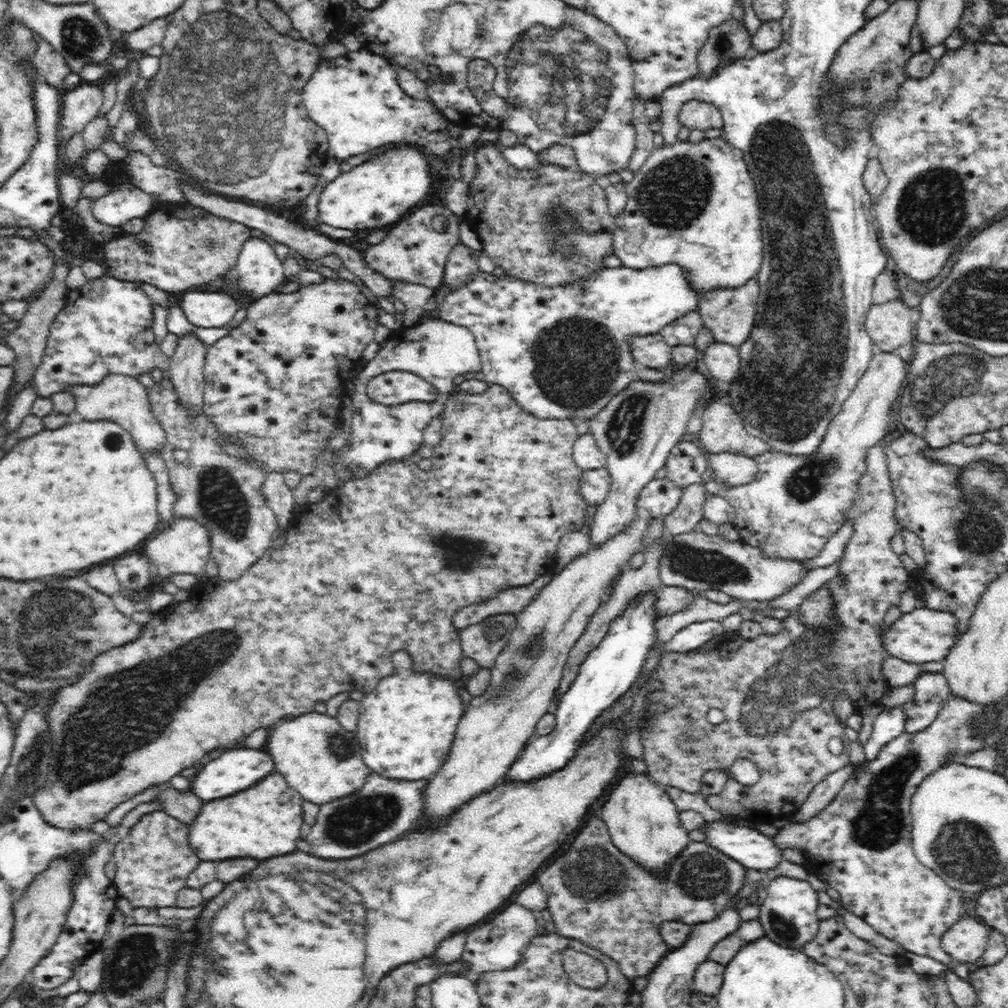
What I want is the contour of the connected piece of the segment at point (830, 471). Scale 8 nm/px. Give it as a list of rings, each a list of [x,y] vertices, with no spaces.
[[[876,351],[866,374],[844,401],[840,412],[828,424],[818,449],[806,456],[775,451],[756,455],[754,459],[757,473],[753,481],[730,488],[722,494],[736,509],[736,518],[732,523],[738,529],[738,540],[758,547],[760,554],[768,558],[780,557],[798,561],[818,556],[824,544],[842,528],[846,518],[852,516],[857,488],[866,470],[867,452],[881,443],[881,439],[887,434],[890,408],[896,396],[901,394],[900,386],[906,378],[906,362],[900,356]]]

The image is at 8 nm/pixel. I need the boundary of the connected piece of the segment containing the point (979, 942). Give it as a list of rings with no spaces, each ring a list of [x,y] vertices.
[[[966,915],[942,935],[941,946],[951,960],[973,963],[981,958],[990,931],[991,928],[980,920]]]

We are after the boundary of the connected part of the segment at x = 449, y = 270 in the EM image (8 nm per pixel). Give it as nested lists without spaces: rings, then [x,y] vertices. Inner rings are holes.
[[[461,242],[452,247],[445,264],[444,280],[448,288],[462,286],[478,272],[478,261],[474,259],[472,249]]]

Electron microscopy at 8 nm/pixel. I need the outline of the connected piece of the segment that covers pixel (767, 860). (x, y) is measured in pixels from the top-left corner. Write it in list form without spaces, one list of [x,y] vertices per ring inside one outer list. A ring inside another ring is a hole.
[[[707,822],[704,826],[708,835],[706,843],[747,869],[773,870],[783,861],[783,852],[774,843],[774,838],[760,833],[758,829],[719,822]]]

